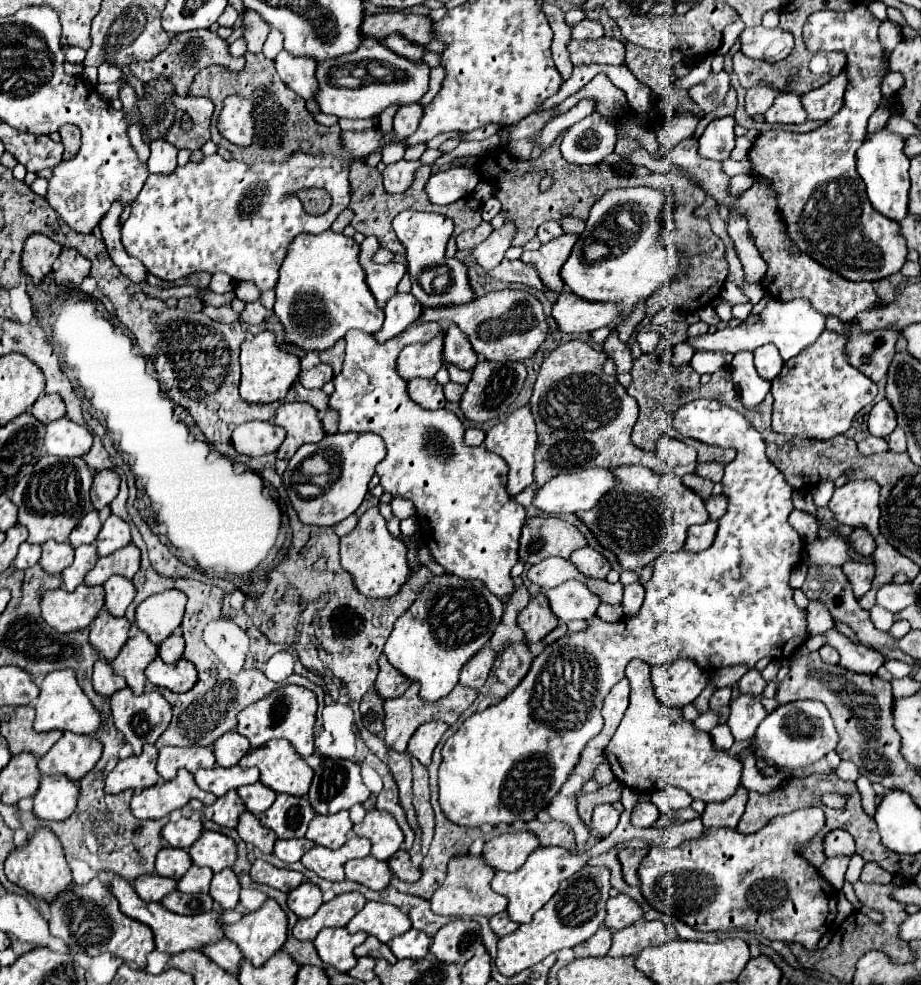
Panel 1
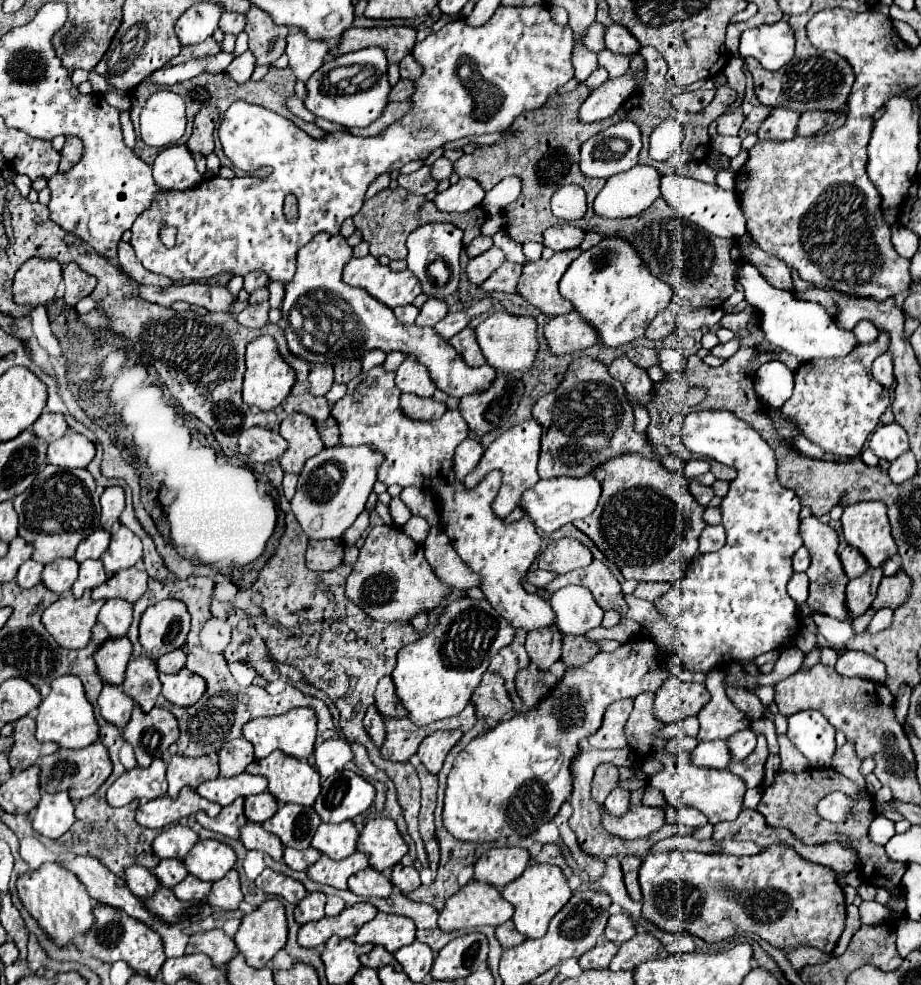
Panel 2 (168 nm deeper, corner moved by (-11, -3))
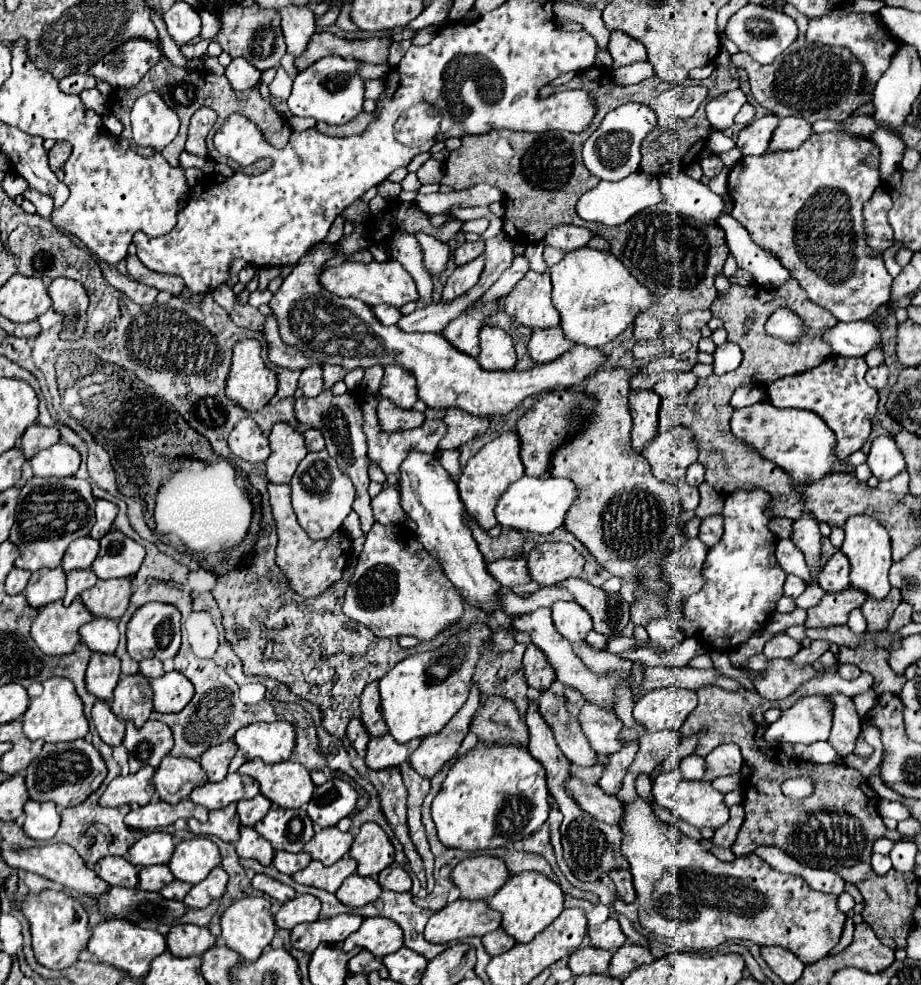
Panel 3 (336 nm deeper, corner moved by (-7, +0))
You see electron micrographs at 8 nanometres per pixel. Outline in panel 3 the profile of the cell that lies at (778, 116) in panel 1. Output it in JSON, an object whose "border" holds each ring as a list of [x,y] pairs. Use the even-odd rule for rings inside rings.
{"border":[[[767,114],[759,120],[753,120],[749,126],[745,126],[737,138],[737,148],[741,150],[741,154],[743,156],[765,154],[777,124],[779,124],[779,118],[775,114]]]}

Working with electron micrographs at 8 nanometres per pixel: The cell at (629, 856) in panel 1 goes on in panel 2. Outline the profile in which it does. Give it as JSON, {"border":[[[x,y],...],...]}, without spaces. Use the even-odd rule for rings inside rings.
{"border":[[[625,855],[621,857],[621,869],[623,869],[623,879],[625,887],[629,891],[629,897],[633,901],[641,901],[641,889],[639,889],[639,867],[641,867],[641,857],[637,855]]]}

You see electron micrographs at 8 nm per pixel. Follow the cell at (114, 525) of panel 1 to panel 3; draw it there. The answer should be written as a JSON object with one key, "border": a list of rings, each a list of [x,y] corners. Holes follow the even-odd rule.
{"border":[[[111,530],[99,542],[99,554],[91,564],[91,570],[101,580],[131,578],[141,568],[145,550],[135,540],[127,538],[119,530]]]}

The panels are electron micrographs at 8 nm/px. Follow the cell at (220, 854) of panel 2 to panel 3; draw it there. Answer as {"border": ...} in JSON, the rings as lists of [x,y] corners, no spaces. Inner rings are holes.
{"border":[[[193,838],[183,840],[175,846],[171,860],[167,862],[171,874],[177,880],[199,884],[211,868],[221,864],[219,848],[209,838]]]}

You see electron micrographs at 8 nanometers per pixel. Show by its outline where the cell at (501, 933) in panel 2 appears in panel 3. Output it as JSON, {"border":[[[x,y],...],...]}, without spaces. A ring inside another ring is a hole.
{"border":[[[497,928],[491,934],[487,934],[485,938],[481,938],[481,942],[483,942],[483,948],[489,956],[497,956],[497,954],[515,946],[515,940],[509,934],[505,934],[501,928]]]}

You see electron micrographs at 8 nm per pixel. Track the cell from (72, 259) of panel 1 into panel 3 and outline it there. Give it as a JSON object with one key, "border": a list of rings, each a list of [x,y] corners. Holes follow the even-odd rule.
{"border":[[[57,278],[47,286],[47,292],[53,302],[53,310],[63,316],[63,330],[59,338],[69,342],[79,340],[87,326],[89,298],[85,288],[77,280]]]}

